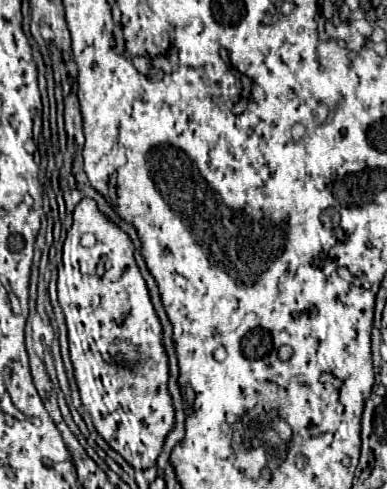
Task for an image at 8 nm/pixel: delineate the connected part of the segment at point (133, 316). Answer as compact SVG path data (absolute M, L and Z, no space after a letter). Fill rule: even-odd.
M83 197L73 211L73 225L67 231L63 245L63 269L59 271L57 293L69 329L69 351L81 401L89 411L97 433L109 443L109 447L113 447L133 469L145 471L155 467L165 439L175 427L175 409L167 389L169 359L163 347L163 327L133 253L135 247L131 237L103 215L93 199ZM85 233L95 235L97 241L93 247L81 245Z

